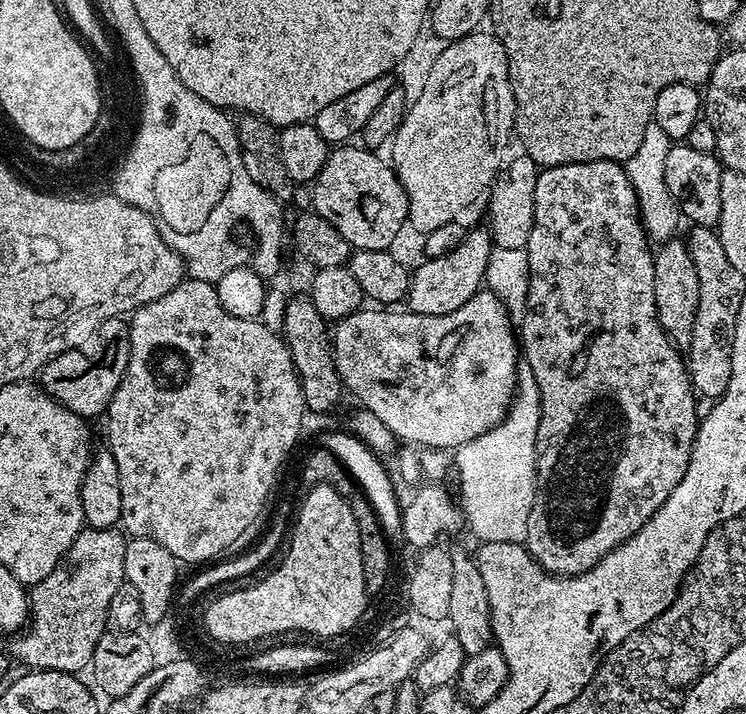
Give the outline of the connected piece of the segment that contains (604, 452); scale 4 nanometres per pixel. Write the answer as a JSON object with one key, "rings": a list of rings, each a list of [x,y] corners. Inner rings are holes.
{"rings":[[[599,160],[598,162],[578,162],[577,164],[567,164],[566,166],[554,166],[553,168],[543,169],[537,175],[536,189],[534,190],[534,226],[530,230],[530,238],[527,246],[528,254],[528,302],[522,313],[522,319],[518,324],[518,344],[522,349],[522,360],[530,366],[530,370],[534,374],[534,382],[538,386],[538,394],[540,395],[540,417],[538,418],[538,434],[536,435],[536,493],[534,494],[534,506],[530,510],[530,518],[528,519],[528,529],[526,530],[526,538],[523,543],[526,550],[539,562],[547,572],[553,576],[577,576],[586,570],[590,570],[598,561],[606,554],[610,554],[610,550],[614,550],[621,544],[623,540],[628,540],[634,534],[638,534],[638,530],[642,530],[642,526],[646,526],[646,522],[658,511],[666,502],[666,498],[670,498],[670,494],[674,494],[674,486],[678,486],[678,482],[682,482],[682,478],[686,474],[686,466],[690,462],[690,454],[692,453],[692,444],[696,441],[696,430],[698,427],[698,412],[696,416],[696,403],[698,397],[692,391],[692,383],[688,377],[688,365],[685,357],[682,355],[681,349],[673,344],[672,340],[666,334],[666,330],[662,330],[662,326],[656,317],[656,303],[654,302],[654,255],[653,245],[648,239],[647,232],[644,231],[644,222],[640,219],[640,207],[638,206],[638,198],[634,186],[628,177],[628,169],[623,163],[614,160]]]}

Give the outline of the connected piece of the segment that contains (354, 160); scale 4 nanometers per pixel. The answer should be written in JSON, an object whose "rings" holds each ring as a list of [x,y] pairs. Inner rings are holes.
{"rings":[[[336,146],[329,151],[326,166],[316,175],[310,185],[312,191],[311,211],[317,212],[346,242],[356,250],[378,250],[383,252],[391,249],[392,243],[400,236],[400,231],[408,224],[408,195],[402,186],[396,169],[387,159],[375,156],[375,151],[367,147],[352,148],[353,146]]]}

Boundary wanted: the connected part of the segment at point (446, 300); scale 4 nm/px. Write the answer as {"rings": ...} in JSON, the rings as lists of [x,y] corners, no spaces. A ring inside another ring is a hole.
{"rings":[[[480,226],[467,233],[464,241],[450,254],[433,260],[425,259],[424,264],[416,268],[412,281],[406,284],[406,300],[408,296],[407,311],[437,316],[438,314],[450,314],[450,310],[458,310],[458,306],[466,306],[470,298],[476,292],[481,291],[484,284],[484,275],[488,259],[493,250],[492,235],[487,227]]]}

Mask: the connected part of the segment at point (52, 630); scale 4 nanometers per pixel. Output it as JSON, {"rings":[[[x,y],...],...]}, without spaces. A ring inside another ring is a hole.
{"rings":[[[119,527],[81,528],[78,538],[74,538],[66,554],[58,562],[58,566],[54,566],[54,570],[50,570],[50,574],[42,582],[31,585],[28,601],[30,615],[23,631],[11,637],[11,659],[28,670],[83,673],[83,668],[85,671],[91,665],[94,646],[98,646],[98,638],[102,638],[107,629],[110,598],[116,593],[118,586],[126,583],[124,567],[127,545],[125,533]]]}

